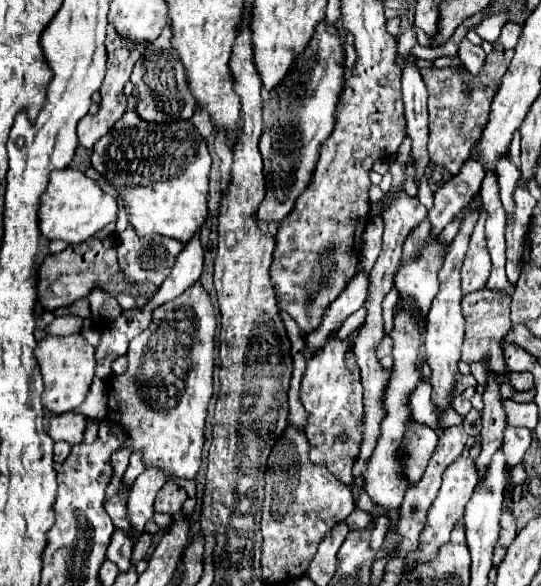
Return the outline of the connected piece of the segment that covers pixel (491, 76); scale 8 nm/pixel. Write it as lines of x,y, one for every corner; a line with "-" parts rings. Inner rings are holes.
505,23
503,33
495,41
495,49
487,55
487,61
477,77
469,75
465,69
457,71
453,67
421,69
421,75
429,91
429,157
435,165
445,167
451,175
459,171
461,163
473,153
477,139
481,139
481,131
485,127
485,119
489,119
489,107
493,101
491,93
497,93
501,77
505,75
511,63
519,35
519,23
-
465,87
471,91
469,95
465,93

